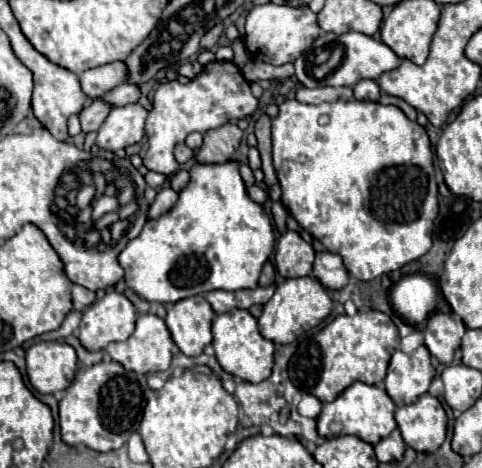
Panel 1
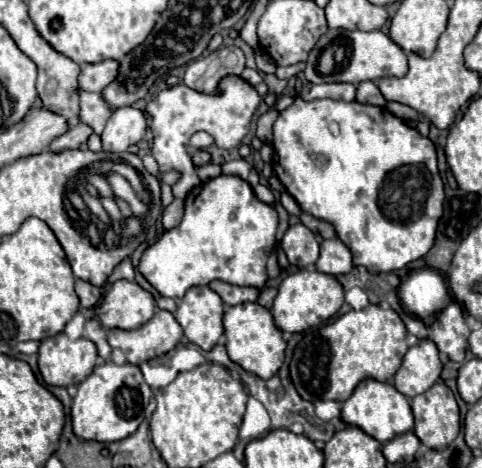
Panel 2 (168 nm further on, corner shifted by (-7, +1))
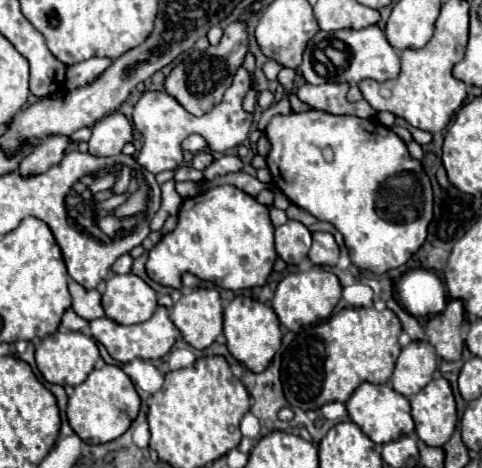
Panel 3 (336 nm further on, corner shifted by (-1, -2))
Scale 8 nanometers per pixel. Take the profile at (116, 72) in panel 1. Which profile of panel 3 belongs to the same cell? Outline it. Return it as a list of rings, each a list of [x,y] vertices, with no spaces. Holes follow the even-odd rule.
[[[90,57],[86,61],[74,63],[66,71],[66,89],[78,89],[86,83],[92,83],[98,75],[102,75],[102,71],[106,71],[110,63],[112,61],[106,57]]]

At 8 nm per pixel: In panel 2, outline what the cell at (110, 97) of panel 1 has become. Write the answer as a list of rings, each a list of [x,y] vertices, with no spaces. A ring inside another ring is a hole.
[[[80,92],[80,118],[96,132],[102,134],[106,120],[110,118],[114,110],[108,106],[108,102],[102,98],[102,94],[96,92]]]

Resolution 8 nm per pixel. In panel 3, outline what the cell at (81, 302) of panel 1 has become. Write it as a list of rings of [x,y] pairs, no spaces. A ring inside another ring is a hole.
[[[70,279],[70,295],[72,295],[72,309],[76,315],[82,319],[96,319],[104,315],[102,303],[100,303],[100,293],[96,289],[88,291],[80,283]]]

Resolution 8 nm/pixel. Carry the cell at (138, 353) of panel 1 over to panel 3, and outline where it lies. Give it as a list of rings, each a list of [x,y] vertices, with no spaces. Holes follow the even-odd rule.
[[[158,307],[156,313],[148,321],[138,323],[138,325],[126,327],[126,325],[116,323],[110,317],[98,317],[88,323],[88,329],[90,329],[92,337],[96,341],[100,341],[108,349],[108,353],[120,363],[128,363],[132,359],[160,359],[172,349],[172,345],[176,343],[176,339],[180,335],[176,325],[170,321],[170,311],[166,307]]]

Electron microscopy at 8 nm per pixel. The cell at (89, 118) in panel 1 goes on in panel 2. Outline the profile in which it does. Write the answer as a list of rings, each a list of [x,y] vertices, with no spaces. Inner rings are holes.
[[[74,120],[70,124],[72,126],[50,144],[50,148],[54,152],[62,152],[62,150],[68,150],[68,148],[78,148],[80,144],[84,144],[90,138],[92,128],[88,124],[84,124],[82,120]]]

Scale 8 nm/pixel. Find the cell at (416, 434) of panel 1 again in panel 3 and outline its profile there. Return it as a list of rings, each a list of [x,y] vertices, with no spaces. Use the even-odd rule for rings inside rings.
[[[444,377],[432,379],[418,395],[410,399],[418,437],[432,447],[442,447],[456,429],[456,401],[450,383]]]

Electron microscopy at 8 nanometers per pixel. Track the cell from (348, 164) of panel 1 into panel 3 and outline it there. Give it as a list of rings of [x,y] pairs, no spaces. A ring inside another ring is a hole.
[[[312,109],[312,111],[304,111],[304,113],[276,115],[276,117],[268,123],[268,127],[266,127],[266,137],[270,139],[270,145],[272,145],[272,149],[270,149],[268,157],[266,157],[268,169],[270,169],[270,173],[272,173],[272,183],[274,183],[294,205],[306,209],[308,213],[312,213],[312,215],[314,215],[316,219],[320,219],[320,221],[332,223],[332,225],[344,235],[346,249],[350,251],[350,259],[352,259],[352,263],[354,263],[356,267],[368,269],[368,271],[372,271],[372,273],[376,273],[376,275],[384,275],[386,271],[404,265],[404,263],[420,249],[420,245],[422,245],[424,239],[426,239],[428,223],[432,221],[432,187],[430,187],[430,179],[428,179],[428,175],[424,173],[422,163],[410,157],[410,153],[408,153],[408,149],[406,149],[406,143],[404,143],[398,135],[394,135],[388,127],[380,125],[376,119],[358,119],[358,117],[352,117],[352,115],[342,115],[342,117],[338,117],[338,115],[326,115],[324,111]],[[326,149],[332,151],[332,157],[334,157],[332,163],[326,161],[326,157],[324,157],[324,151],[326,151]]]

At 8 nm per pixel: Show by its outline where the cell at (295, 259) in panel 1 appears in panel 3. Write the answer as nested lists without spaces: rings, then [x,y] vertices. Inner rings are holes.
[[[288,219],[274,231],[276,251],[288,265],[298,265],[308,255],[310,243],[310,231],[300,221]]]

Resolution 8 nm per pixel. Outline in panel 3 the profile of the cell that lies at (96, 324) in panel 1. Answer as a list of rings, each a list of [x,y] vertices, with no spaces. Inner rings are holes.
[[[134,273],[110,275],[102,293],[102,307],[110,319],[122,325],[142,323],[158,307],[156,291]]]

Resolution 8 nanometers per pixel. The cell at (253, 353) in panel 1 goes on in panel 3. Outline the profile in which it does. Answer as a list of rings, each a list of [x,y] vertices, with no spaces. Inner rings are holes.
[[[246,295],[234,297],[230,305],[224,309],[224,335],[228,351],[234,355],[234,359],[242,361],[246,369],[254,373],[262,373],[270,365],[274,353],[280,349],[280,339],[282,339],[280,321],[274,309]]]

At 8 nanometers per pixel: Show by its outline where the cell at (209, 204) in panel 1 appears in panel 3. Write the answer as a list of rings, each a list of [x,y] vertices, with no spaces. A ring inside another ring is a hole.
[[[220,185],[212,191],[188,197],[182,203],[176,229],[164,235],[150,249],[146,271],[156,283],[170,285],[174,289],[182,287],[182,273],[190,271],[204,281],[212,281],[216,287],[238,291],[248,287],[262,287],[272,273],[276,259],[278,253],[274,249],[274,225],[270,221],[270,209],[234,185]]]

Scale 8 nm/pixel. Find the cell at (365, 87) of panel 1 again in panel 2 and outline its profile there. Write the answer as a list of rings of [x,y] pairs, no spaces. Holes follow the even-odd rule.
[[[362,82],[356,92],[356,100],[364,104],[376,104],[376,106],[386,106],[386,98],[382,96],[380,88],[376,82]]]

